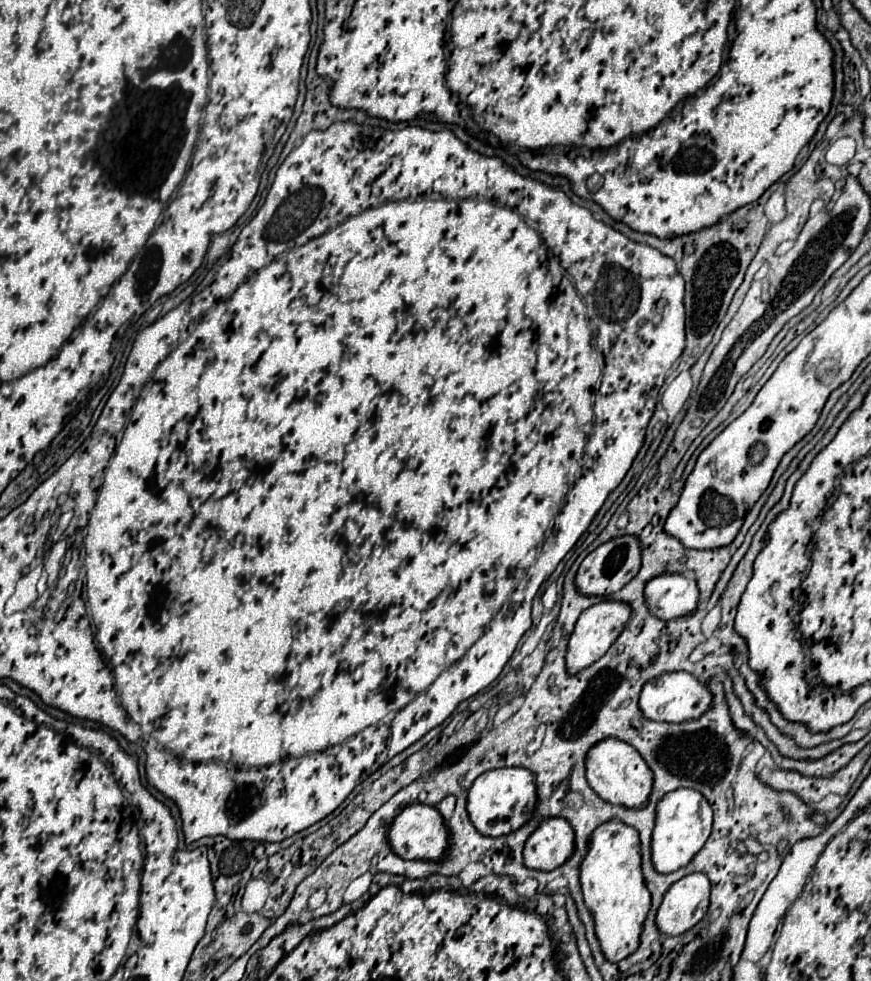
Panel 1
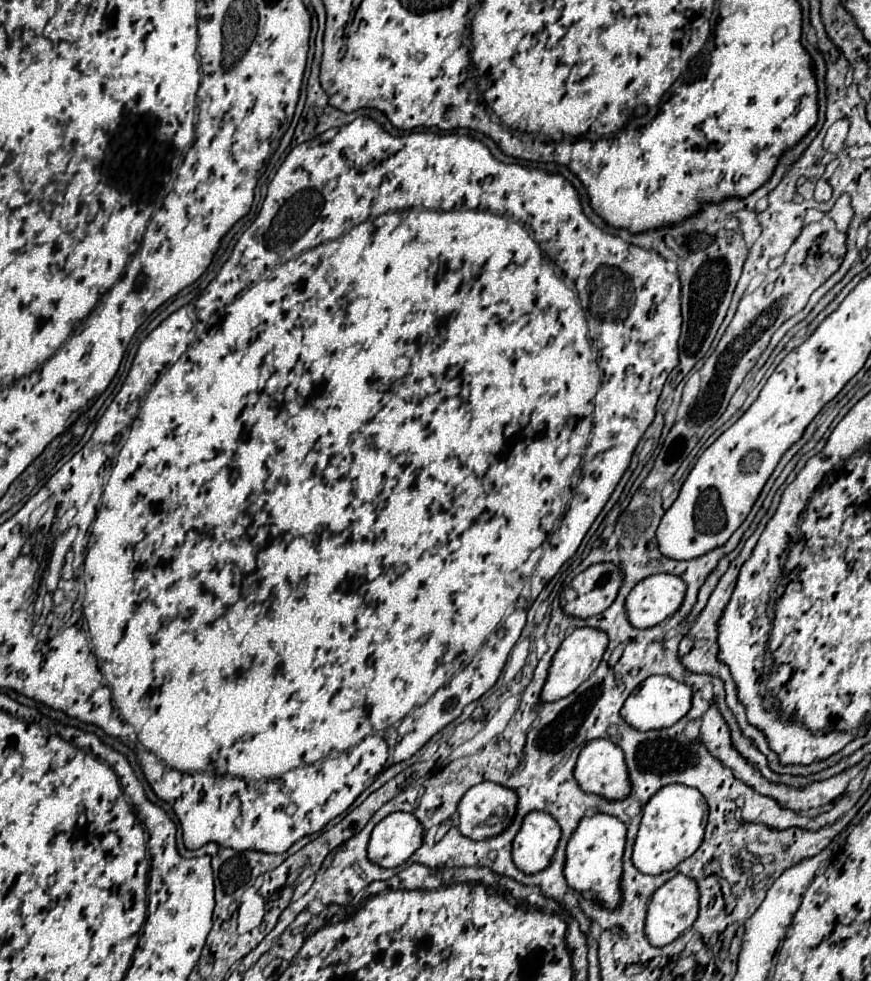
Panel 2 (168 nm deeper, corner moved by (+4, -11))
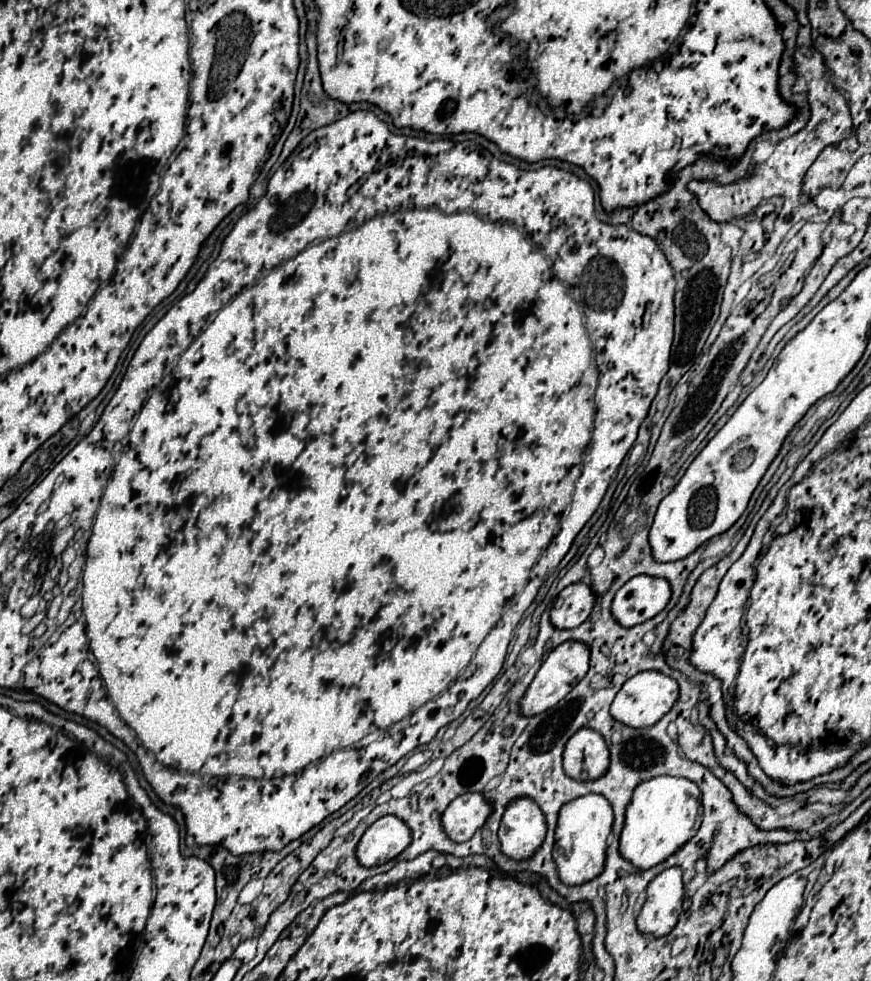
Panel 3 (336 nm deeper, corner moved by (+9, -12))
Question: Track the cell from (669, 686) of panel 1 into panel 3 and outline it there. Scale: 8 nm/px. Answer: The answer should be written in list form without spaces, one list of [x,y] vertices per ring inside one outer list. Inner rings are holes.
[[[656,670],[638,672],[636,676],[628,678],[624,682],[624,686],[620,688],[620,692],[616,694],[616,698],[612,702],[610,714],[626,726],[648,728],[648,726],[656,724],[674,706],[676,700],[678,700],[678,684],[676,684],[674,678],[670,678],[662,672],[656,672]]]

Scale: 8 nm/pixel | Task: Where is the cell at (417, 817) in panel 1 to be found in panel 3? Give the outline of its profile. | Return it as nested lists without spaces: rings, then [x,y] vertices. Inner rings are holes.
[[[398,816],[378,818],[360,838],[356,858],[362,866],[380,866],[410,844],[410,828]]]

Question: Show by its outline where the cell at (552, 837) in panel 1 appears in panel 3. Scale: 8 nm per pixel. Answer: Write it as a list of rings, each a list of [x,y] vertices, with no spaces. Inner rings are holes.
[[[532,798],[512,800],[500,820],[500,848],[506,856],[514,860],[530,858],[536,848],[544,842],[546,820],[542,810]]]

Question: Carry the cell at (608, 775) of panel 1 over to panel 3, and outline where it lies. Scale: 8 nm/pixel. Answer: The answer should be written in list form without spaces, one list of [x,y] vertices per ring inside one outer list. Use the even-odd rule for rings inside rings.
[[[584,726],[570,736],[564,748],[564,772],[574,780],[594,780],[606,774],[610,752],[600,732]]]

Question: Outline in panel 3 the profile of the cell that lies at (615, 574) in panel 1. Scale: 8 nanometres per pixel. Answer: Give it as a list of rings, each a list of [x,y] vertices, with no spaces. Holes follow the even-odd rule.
[[[576,582],[566,586],[558,598],[554,600],[554,606],[550,610],[550,620],[554,628],[576,628],[580,626],[594,608],[594,594],[590,586],[584,582]]]

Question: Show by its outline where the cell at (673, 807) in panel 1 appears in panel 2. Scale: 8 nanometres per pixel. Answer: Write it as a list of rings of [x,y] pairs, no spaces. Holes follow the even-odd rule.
[[[667,785],[659,789],[643,807],[643,821],[633,849],[633,865],[645,875],[659,875],[689,859],[703,843],[707,825],[707,803],[703,795],[687,785]]]

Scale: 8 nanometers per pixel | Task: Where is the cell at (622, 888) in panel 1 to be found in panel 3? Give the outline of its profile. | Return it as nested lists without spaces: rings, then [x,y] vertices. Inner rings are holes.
[[[586,794],[566,802],[558,812],[554,862],[564,884],[584,884],[594,880],[606,864],[606,838],[612,832],[612,806],[602,794]]]

